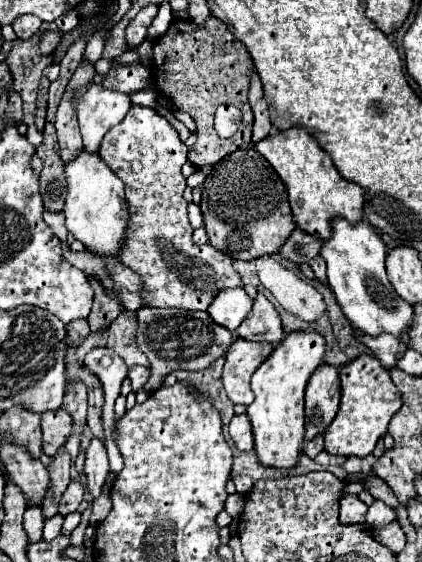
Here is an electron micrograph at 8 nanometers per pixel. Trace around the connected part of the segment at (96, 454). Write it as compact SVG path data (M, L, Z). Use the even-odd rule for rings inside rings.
M92 438L92 442L86 448L84 474L86 474L86 488L92 492L92 496L100 496L102 484L108 476L108 456L104 442L98 438Z

